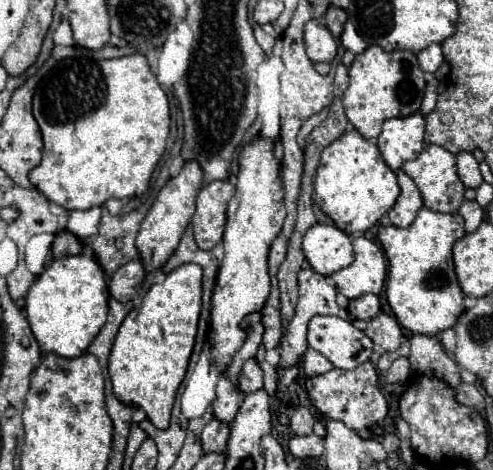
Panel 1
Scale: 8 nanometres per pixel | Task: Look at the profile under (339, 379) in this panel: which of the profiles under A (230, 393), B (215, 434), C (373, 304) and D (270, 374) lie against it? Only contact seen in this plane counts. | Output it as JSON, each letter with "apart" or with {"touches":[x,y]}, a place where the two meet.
{"A":"apart","B":"apart","C":"apart","D":"apart"}

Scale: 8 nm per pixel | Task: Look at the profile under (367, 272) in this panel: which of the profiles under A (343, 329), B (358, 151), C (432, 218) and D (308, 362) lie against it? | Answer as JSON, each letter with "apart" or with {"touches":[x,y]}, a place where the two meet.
{"A":"apart","B":{"touches":[359,234]},"C":{"touches":[386,260]},"D":"apart"}

